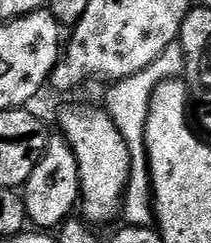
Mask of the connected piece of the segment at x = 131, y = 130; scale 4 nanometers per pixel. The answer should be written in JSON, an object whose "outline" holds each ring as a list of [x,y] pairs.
{"outline":[[[175,41],[172,45],[168,45],[168,49],[164,49],[164,53],[160,53],[160,57],[156,57],[156,61],[152,61],[152,65],[144,65],[144,69],[140,69],[138,73],[132,73],[109,84],[110,92],[106,95],[104,106],[112,121],[116,121],[116,129],[120,129],[124,137],[124,145],[128,145],[130,154],[130,180],[126,186],[120,211],[123,216],[126,214],[125,222],[131,227],[150,227],[155,222],[150,165],[146,161],[146,126],[154,89],[164,81],[179,78],[184,69],[184,49],[178,41]]]}

